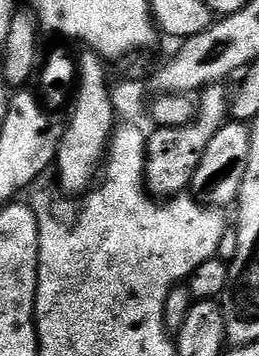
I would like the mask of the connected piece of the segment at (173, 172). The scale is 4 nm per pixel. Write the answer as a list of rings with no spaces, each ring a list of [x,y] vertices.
[[[219,84],[207,86],[200,94],[200,105],[196,110],[193,122],[168,128],[159,126],[146,140],[146,188],[155,199],[169,200],[181,195],[189,187],[191,180],[196,176],[196,168],[200,160],[204,160],[204,152],[208,148],[208,140],[220,132],[230,118],[231,95],[226,94],[227,87]]]

